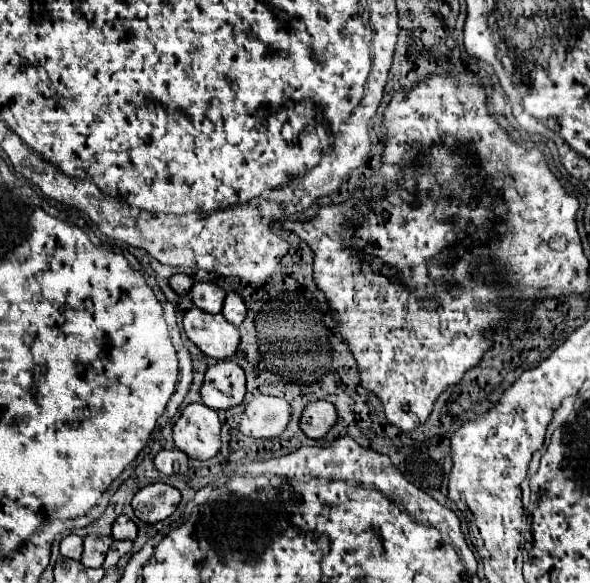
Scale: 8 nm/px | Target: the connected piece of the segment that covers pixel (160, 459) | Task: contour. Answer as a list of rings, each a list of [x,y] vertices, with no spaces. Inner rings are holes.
[[[161,449],[155,455],[155,467],[165,473],[165,475],[173,475],[173,473],[187,473],[187,455],[179,449]]]

